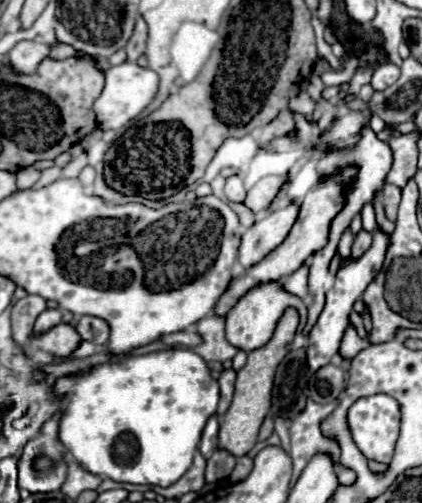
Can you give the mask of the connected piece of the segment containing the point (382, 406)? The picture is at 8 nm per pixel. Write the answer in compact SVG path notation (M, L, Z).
M381 393L363 397L349 409L349 425L351 425L353 441L367 459L375 459L375 461L383 461L383 463L391 461L395 441L399 435L399 417L401 417L401 413L399 413L397 401L393 397L381 395Z

